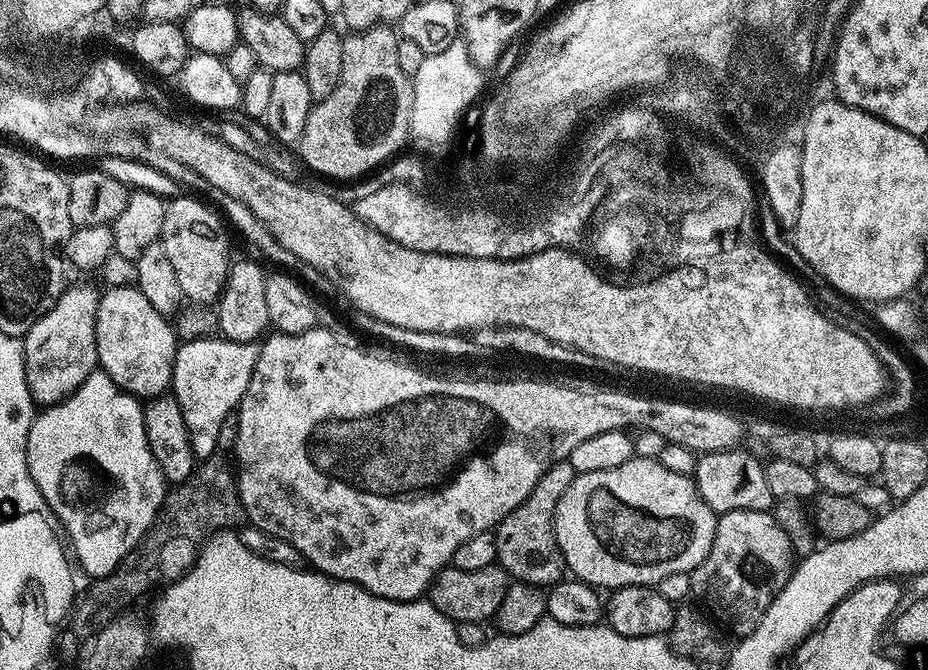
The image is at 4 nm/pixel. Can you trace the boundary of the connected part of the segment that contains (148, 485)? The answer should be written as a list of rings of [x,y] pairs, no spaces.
[[[102,370],[92,372],[90,378],[86,378],[86,382],[82,382],[82,386],[78,386],[78,390],[74,390],[74,394],[70,394],[60,404],[47,405],[35,417],[29,432],[28,466],[34,482],[37,483],[38,489],[42,492],[42,497],[51,508],[51,515],[53,517],[57,516],[60,519],[61,526],[68,531],[68,536],[72,539],[72,548],[76,551],[76,558],[74,554],[75,563],[77,564],[78,562],[84,567],[84,572],[88,575],[88,578],[110,575],[140,545],[144,535],[156,523],[156,518],[160,515],[160,507],[164,505],[166,481],[148,445],[146,426],[144,425],[144,410],[141,401],[137,397],[131,396],[129,392],[121,390]]]

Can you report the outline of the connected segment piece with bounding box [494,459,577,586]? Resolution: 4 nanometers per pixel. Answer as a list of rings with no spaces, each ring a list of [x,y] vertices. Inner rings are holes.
[[[559,460],[552,464],[542,478],[526,494],[526,498],[506,518],[497,524],[496,555],[499,567],[508,571],[513,581],[521,584],[535,584],[537,586],[551,586],[565,575],[564,559],[560,553],[560,547],[556,541],[556,504],[562,502],[562,494],[570,490],[570,482],[574,482],[577,473],[570,462]]]

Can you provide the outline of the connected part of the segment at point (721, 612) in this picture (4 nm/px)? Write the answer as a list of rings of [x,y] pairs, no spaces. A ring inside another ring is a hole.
[[[734,510],[733,512],[723,513],[717,519],[714,542],[710,546],[704,561],[690,574],[692,578],[692,596],[695,599],[700,599],[701,602],[699,601],[699,603],[733,637],[743,638],[749,636],[755,630],[758,622],[762,622],[762,614],[766,614],[770,602],[774,602],[774,598],[786,586],[786,582],[792,577],[793,571],[794,555],[790,540],[782,527],[778,526],[773,513],[771,511]]]

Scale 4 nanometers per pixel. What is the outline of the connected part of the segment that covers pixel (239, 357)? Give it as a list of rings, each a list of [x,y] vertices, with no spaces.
[[[223,338],[185,340],[177,347],[170,392],[178,406],[182,406],[182,418],[186,418],[186,430],[197,461],[217,455],[218,429],[226,414],[239,409],[259,353],[255,343],[243,344]]]

